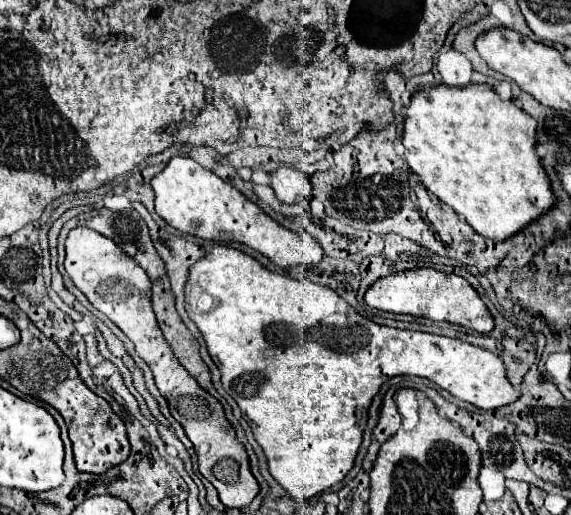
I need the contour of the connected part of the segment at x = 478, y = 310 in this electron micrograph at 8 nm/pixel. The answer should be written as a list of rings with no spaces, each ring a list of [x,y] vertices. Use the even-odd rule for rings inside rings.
[[[410,269],[392,273],[388,277],[378,279],[368,287],[364,293],[366,305],[388,311],[388,313],[408,313],[416,317],[426,317],[432,321],[448,321],[456,323],[468,329],[474,329],[478,333],[488,333],[494,327],[492,315],[478,297],[478,293],[470,287],[470,283],[458,275],[448,275],[436,269]]]

